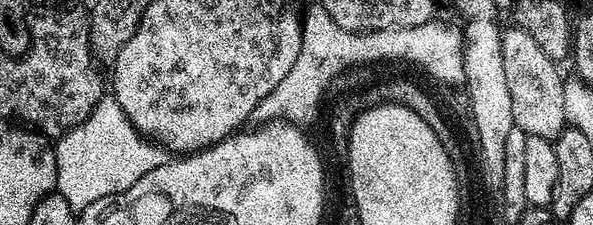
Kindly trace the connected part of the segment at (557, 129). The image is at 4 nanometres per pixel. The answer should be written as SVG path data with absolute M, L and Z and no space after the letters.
M516 27L506 28L501 39L503 71L507 75L507 91L511 91L511 115L516 132L527 137L556 141L566 129L564 115L564 89L558 62L543 55L543 47L531 39L527 31Z

